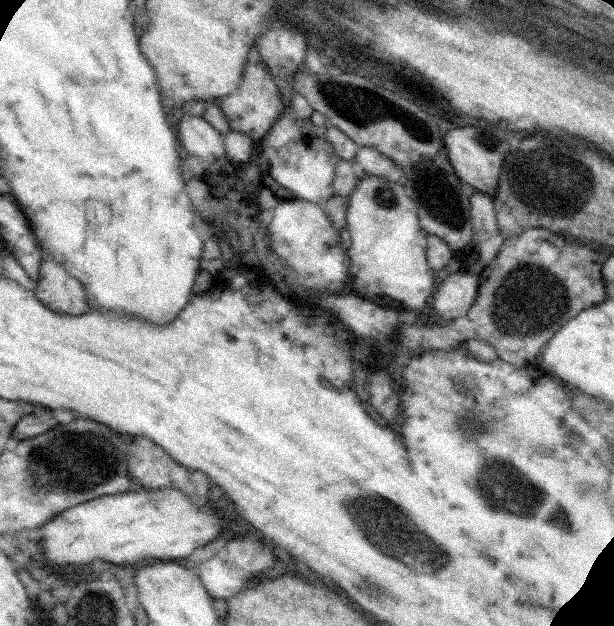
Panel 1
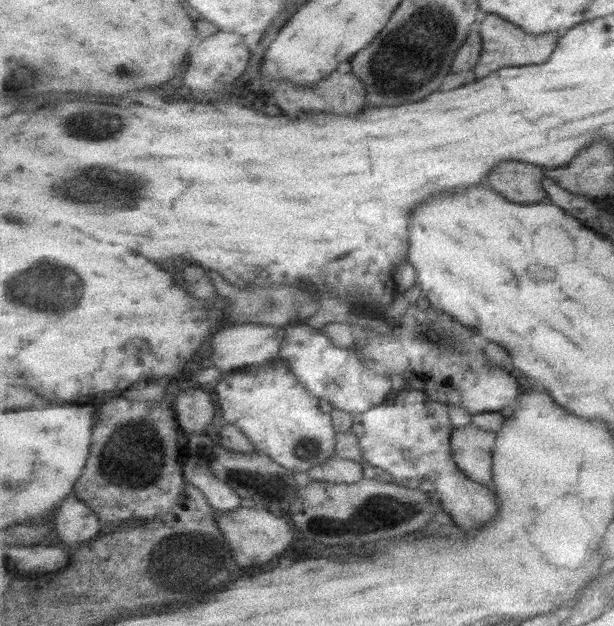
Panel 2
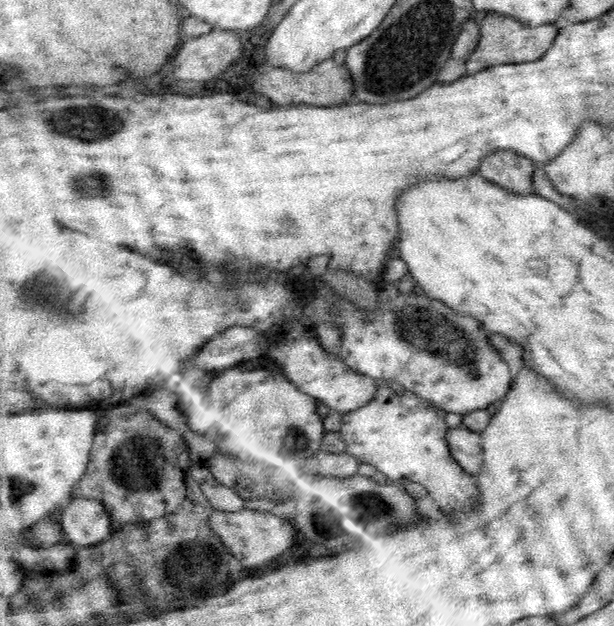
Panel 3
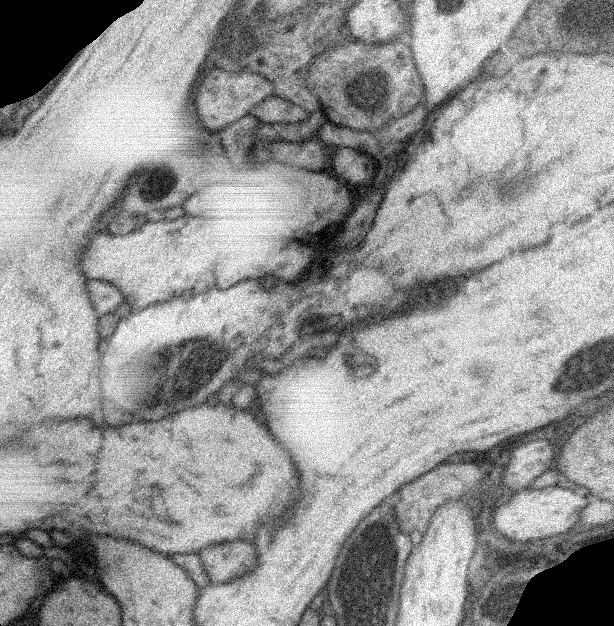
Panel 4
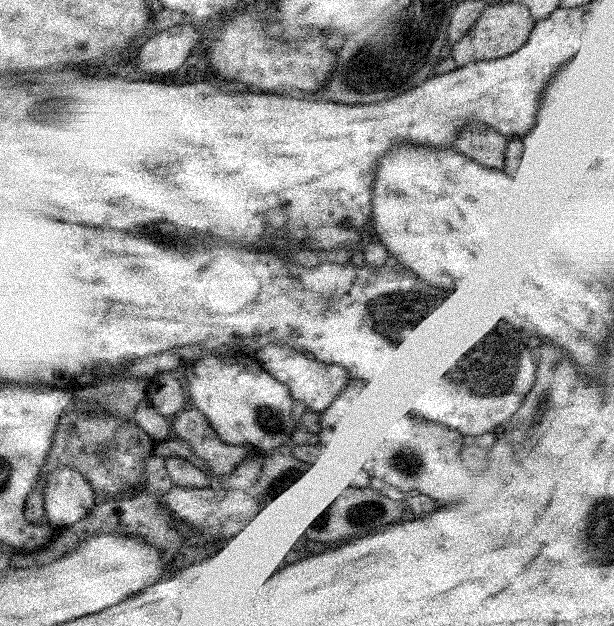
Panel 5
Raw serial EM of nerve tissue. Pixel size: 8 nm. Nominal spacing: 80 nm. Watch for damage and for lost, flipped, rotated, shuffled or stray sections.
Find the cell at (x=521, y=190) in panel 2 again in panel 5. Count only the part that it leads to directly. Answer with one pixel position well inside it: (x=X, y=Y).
(x=485, y=145)

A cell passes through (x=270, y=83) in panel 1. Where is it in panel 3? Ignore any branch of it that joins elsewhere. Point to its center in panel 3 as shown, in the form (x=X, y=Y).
(x=468, y=445)

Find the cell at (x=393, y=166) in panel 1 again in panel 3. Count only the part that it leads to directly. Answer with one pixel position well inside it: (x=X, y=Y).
(x=343, y=465)

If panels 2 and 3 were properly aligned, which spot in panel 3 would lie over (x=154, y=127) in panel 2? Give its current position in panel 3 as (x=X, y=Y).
(x=149, y=123)

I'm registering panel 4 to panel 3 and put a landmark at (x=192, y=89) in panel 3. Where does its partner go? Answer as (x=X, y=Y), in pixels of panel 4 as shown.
(x=517, y=441)

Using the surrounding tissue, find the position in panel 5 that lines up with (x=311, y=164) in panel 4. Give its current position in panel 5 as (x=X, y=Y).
(x=202, y=418)

